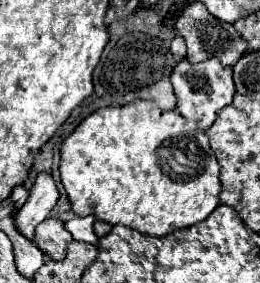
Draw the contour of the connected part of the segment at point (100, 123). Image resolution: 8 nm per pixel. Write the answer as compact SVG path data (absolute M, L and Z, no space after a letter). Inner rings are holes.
M133 101L129 105L123 107L105 107L105 109L97 109L93 111L89 117L85 117L77 129L63 141L61 145L61 163L59 163L59 173L61 173L61 181L63 187L67 191L69 203L75 211L75 215L93 215L99 221L105 221L109 225L125 225L131 229L137 229L139 233L145 235L155 235L155 237L163 237L163 235L179 235L185 239L185 229L193 227L195 223L201 223L203 219L207 219L213 209L219 205L219 191L221 191L221 183L219 183L219 163L215 159L215 153L209 147L209 139L203 131L191 131L191 127L185 125L185 119L177 113L177 111L163 111L159 105L155 105L153 101Z

